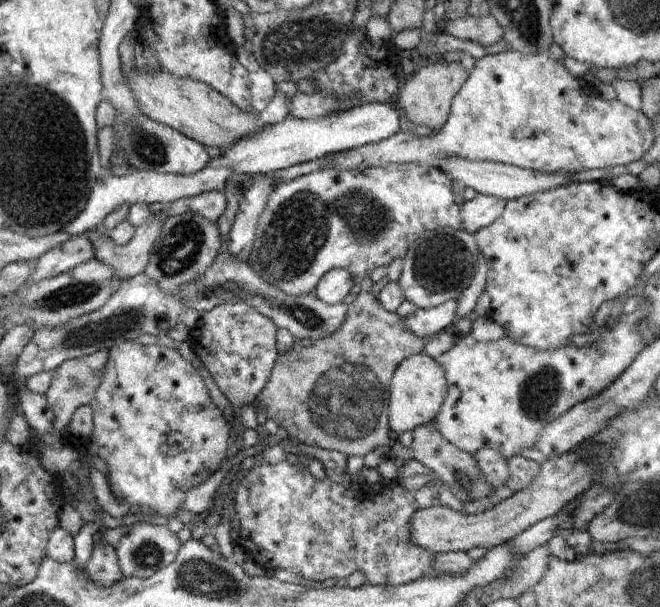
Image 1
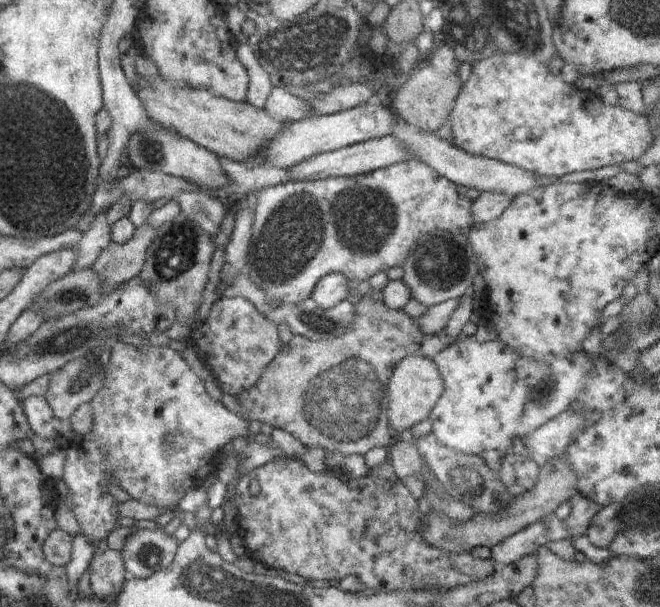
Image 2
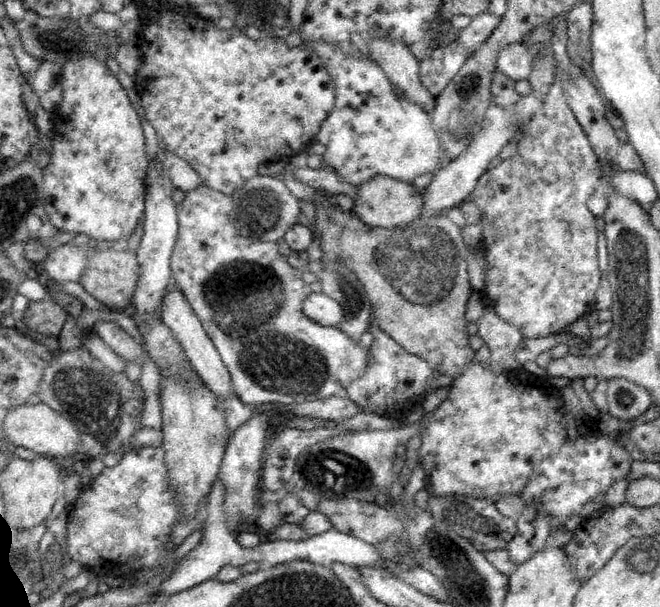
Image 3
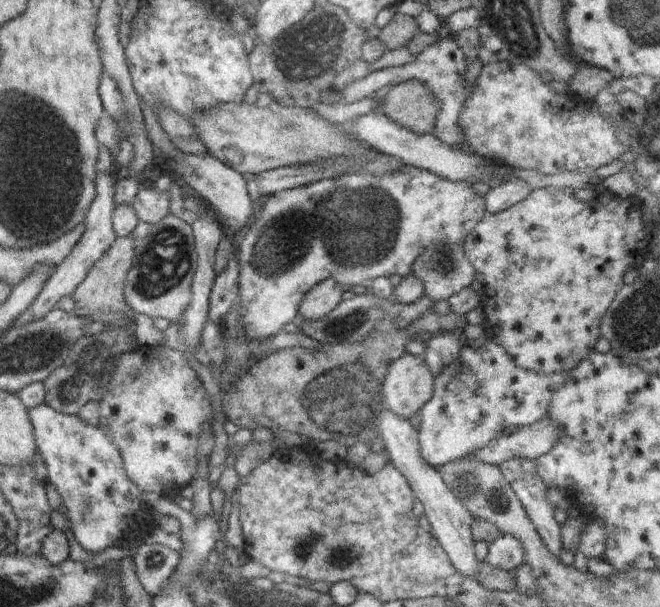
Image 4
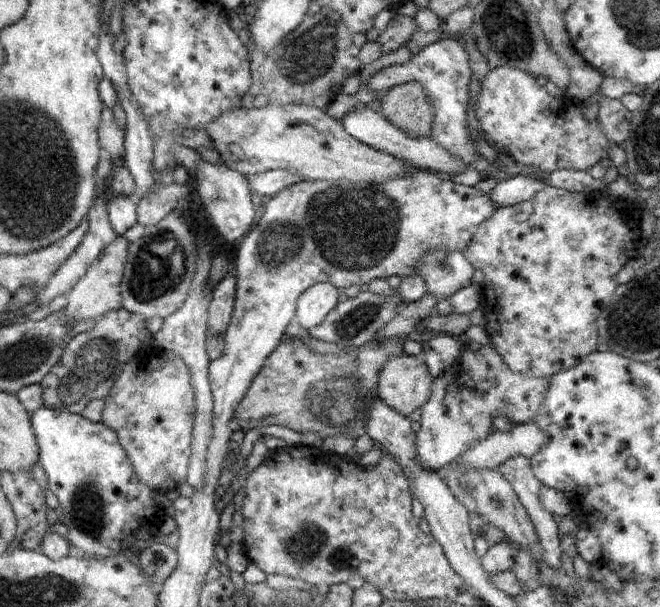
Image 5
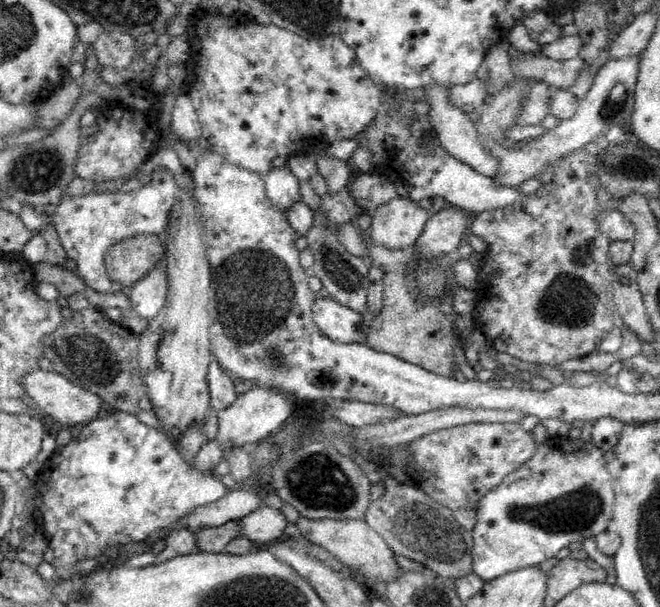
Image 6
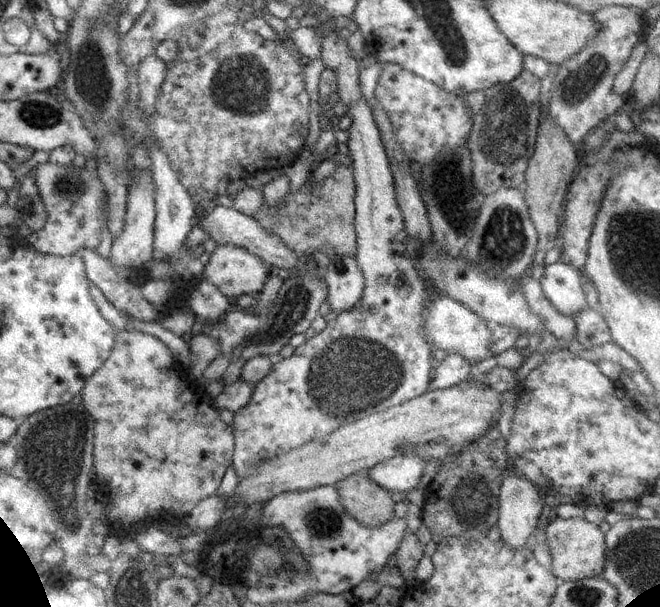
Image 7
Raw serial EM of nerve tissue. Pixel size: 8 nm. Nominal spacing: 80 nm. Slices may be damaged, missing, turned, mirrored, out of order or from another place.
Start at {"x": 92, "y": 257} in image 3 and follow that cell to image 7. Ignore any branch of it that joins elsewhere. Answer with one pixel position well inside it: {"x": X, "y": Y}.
{"x": 370, "y": 505}

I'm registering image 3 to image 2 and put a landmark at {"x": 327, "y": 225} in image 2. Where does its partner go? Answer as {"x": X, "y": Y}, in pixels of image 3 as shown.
{"x": 256, "y": 329}

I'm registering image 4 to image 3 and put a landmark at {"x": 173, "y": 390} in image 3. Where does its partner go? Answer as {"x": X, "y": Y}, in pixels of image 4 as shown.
{"x": 293, "y": 128}

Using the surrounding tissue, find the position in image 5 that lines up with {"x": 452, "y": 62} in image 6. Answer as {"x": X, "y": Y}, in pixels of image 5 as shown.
{"x": 552, "y": 458}

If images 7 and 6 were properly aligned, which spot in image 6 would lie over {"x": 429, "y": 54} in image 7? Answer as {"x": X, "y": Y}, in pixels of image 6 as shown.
{"x": 523, "y": 489}

